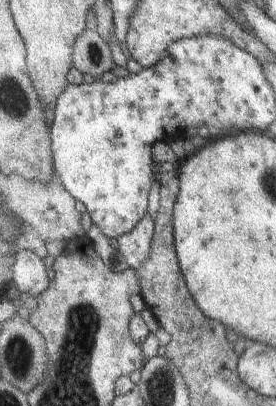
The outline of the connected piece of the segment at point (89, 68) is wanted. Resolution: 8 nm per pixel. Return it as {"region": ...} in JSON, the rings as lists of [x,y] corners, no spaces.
{"region":[[[85,30],[74,46],[74,66],[96,78],[111,71],[115,63],[109,41],[97,30]]]}

